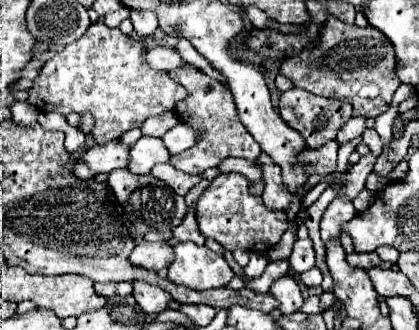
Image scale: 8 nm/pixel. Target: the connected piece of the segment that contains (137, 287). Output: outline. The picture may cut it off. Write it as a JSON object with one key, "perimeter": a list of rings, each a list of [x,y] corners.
{"perimeter":[[[133,281],[133,297],[137,299],[139,307],[145,313],[159,313],[165,311],[171,297],[161,287],[153,287],[145,281]]]}

